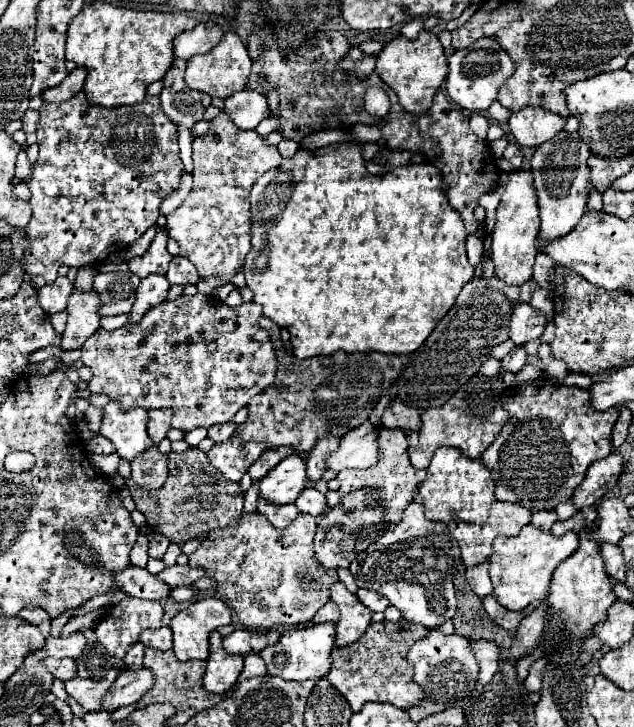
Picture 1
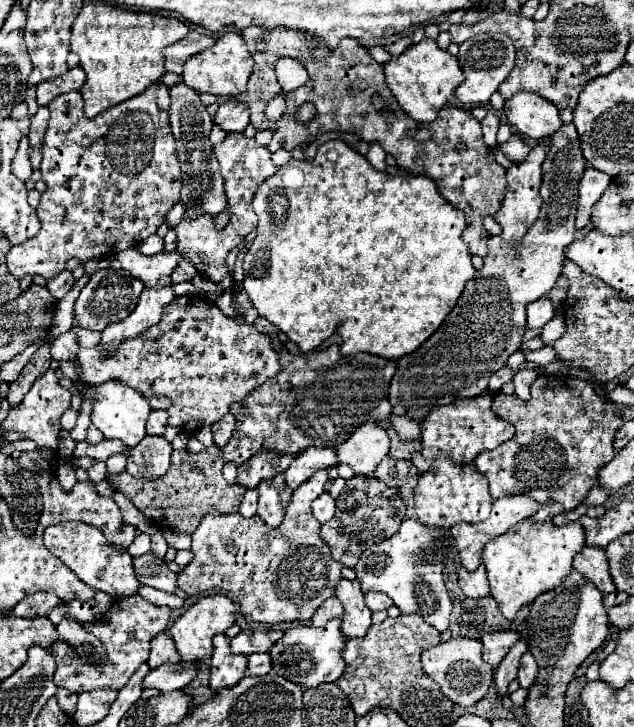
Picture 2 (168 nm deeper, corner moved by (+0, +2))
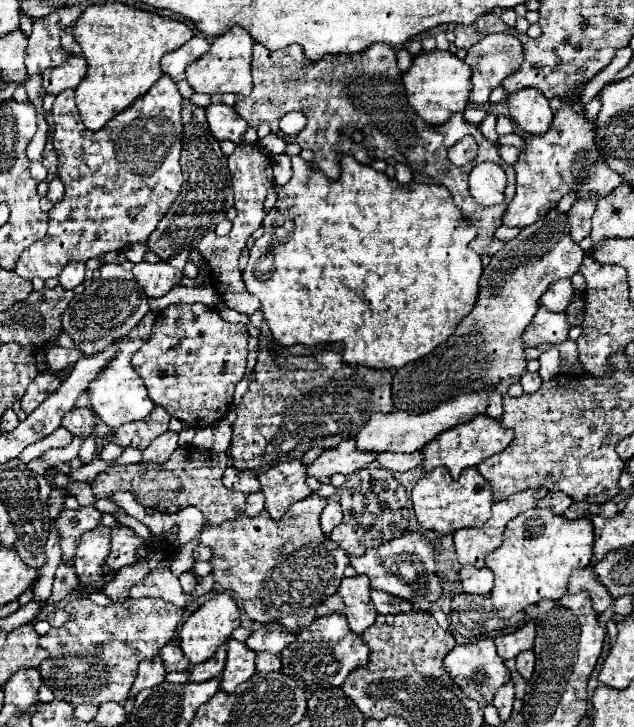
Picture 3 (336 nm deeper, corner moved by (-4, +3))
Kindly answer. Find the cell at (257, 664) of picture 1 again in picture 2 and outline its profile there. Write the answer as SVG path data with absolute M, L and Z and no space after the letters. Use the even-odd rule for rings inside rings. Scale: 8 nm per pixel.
M251 654L247 674L251 676L265 676L271 670L271 656L269 654Z

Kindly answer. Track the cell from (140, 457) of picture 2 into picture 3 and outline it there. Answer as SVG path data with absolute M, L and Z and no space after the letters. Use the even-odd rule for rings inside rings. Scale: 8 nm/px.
M167 431L163 435L159 435L155 441L151 441L147 445L147 449L143 449L143 465L163 465L171 453L177 449L177 433Z

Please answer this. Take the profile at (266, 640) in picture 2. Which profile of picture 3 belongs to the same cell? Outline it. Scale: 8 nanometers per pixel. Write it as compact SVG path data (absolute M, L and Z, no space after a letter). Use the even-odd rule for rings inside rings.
M257 629L249 635L249 639L245 641L247 649L259 653L259 651L271 651L271 653L281 653L291 641L295 641L295 633L287 633L287 631L279 631L279 629Z

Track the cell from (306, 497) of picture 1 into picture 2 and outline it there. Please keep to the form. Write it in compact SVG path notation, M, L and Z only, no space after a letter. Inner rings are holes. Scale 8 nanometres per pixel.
M325 492L321 494L315 502L313 502L313 516L325 524L327 520L331 520L335 516L335 500Z

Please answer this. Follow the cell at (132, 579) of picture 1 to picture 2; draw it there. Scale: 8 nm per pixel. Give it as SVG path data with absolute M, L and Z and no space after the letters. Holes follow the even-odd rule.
M63 522L63 524L49 526L45 530L45 546L59 560L63 560L63 564L67 564L69 570L81 582L85 582L87 586L91 586L95 590L125 598L125 596L133 596L141 586L139 580L135 578L131 556L125 550L119 552L119 546L107 542L103 532L97 530L95 526L89 526L83 522Z

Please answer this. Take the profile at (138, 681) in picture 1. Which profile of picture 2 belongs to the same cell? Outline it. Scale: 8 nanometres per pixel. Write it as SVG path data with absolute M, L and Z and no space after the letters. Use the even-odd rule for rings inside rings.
M163 664L145 676L143 688L157 688L161 692L185 688L197 674L197 664Z

